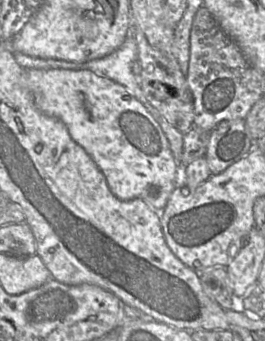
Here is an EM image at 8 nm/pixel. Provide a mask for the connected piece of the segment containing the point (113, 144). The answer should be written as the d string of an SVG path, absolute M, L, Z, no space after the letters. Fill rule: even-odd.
M29 69L26 73L37 109L66 125L71 138L90 155L102 171L116 198L123 201L140 198L156 211L165 208L175 189L179 163L161 127L138 99L119 83L87 69Z

